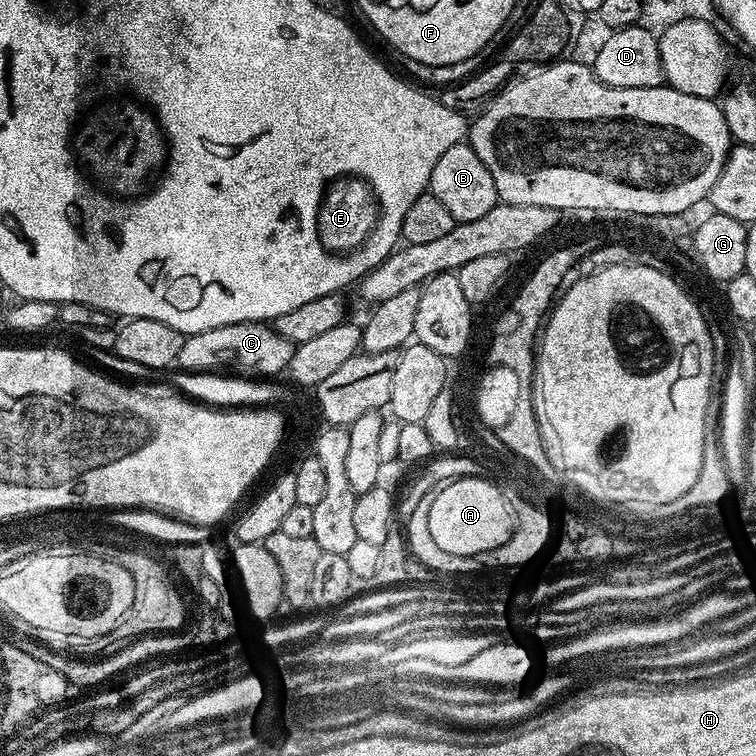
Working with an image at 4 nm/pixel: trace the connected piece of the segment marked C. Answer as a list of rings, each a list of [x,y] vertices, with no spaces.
[[[251,316],[248,319],[231,320],[230,322],[218,323],[214,326],[206,326],[197,332],[187,333],[181,339],[178,350],[174,357],[176,368],[185,373],[219,373],[221,370],[238,370],[234,368],[253,368],[253,373],[280,372],[291,365],[296,353],[297,341],[289,334],[277,327],[275,319],[266,316]]]

